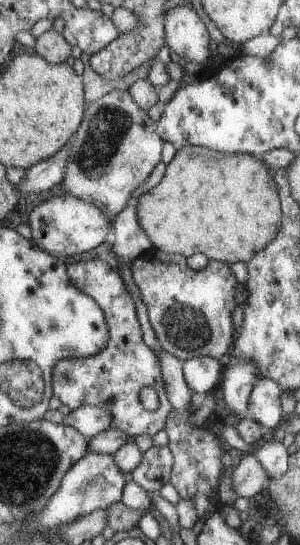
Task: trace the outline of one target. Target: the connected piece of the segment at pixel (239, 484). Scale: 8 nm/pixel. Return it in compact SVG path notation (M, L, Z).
M251 453L242 455L230 473L232 490L237 497L241 498L250 499L263 490L270 480Z

